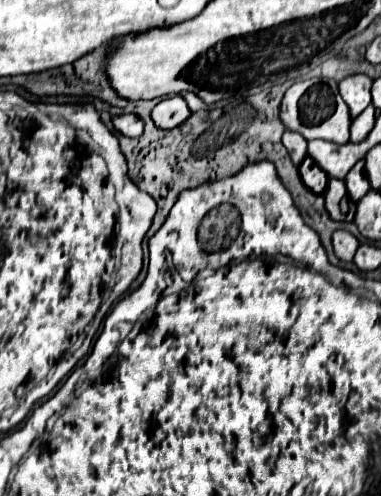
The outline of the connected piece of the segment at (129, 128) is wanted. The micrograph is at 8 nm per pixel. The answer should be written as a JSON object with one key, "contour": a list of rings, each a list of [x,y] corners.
{"contour":[[[123,114],[113,118],[113,126],[127,138],[139,138],[143,134],[143,122],[135,114]]]}

